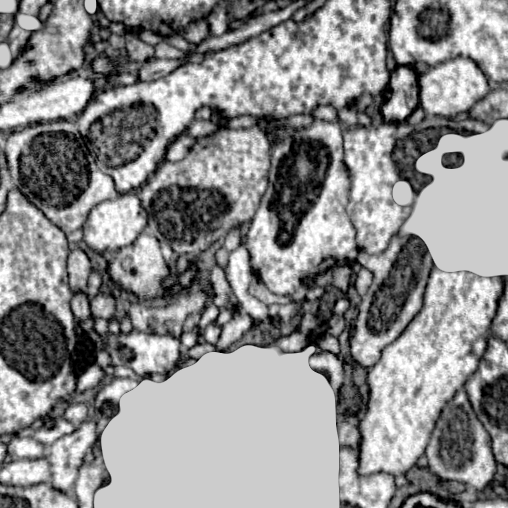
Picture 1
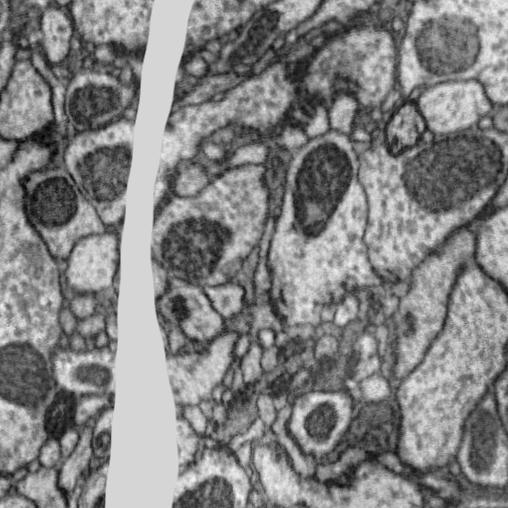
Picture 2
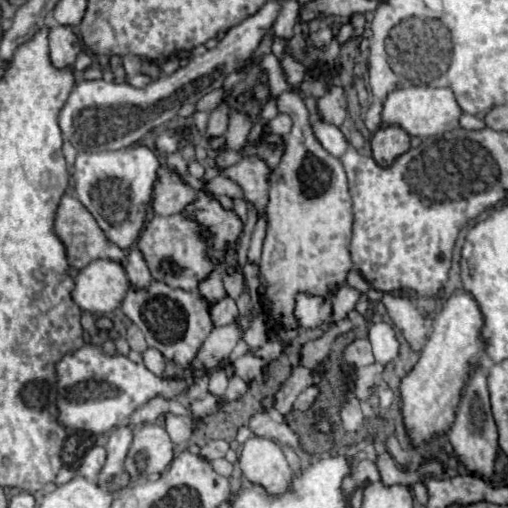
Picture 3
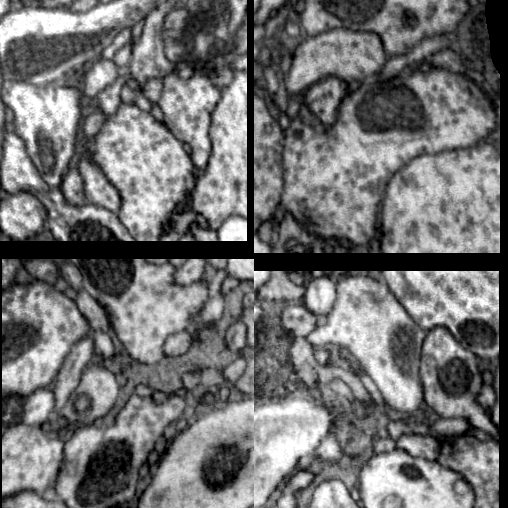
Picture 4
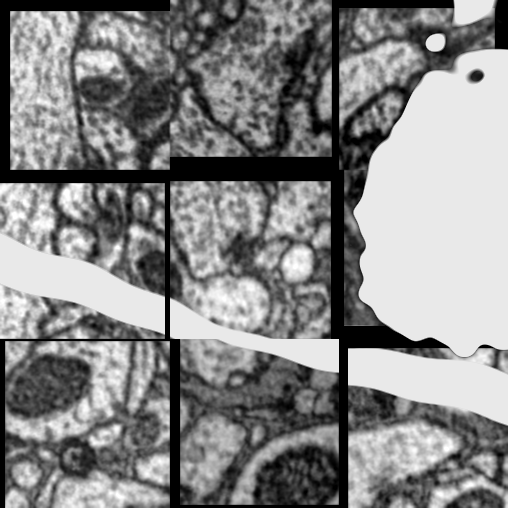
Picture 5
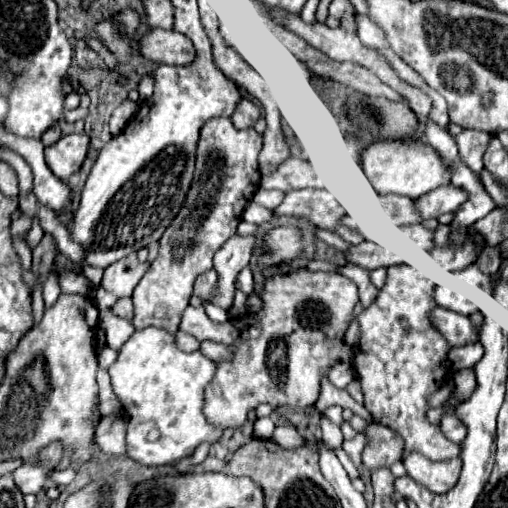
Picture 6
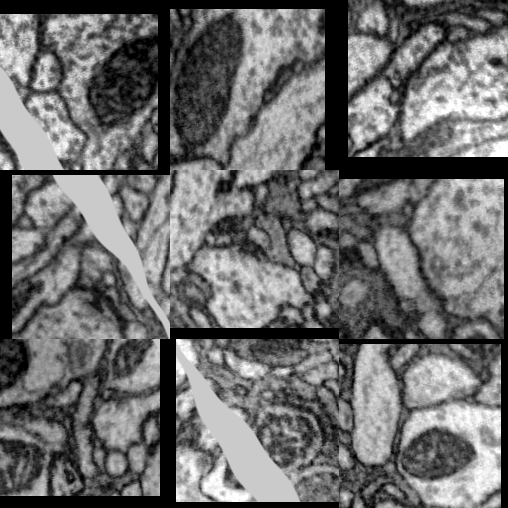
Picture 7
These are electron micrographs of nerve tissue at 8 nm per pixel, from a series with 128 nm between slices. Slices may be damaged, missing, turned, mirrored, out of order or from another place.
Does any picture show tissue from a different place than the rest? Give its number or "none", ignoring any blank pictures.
6

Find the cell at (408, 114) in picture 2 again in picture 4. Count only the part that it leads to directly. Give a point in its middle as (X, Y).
(324, 98)

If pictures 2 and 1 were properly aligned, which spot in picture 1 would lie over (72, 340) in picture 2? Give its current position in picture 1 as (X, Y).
(85, 309)

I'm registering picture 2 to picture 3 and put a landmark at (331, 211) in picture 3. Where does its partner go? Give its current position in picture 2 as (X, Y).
(345, 204)

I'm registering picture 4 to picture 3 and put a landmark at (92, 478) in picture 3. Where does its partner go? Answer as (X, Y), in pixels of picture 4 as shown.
(32, 425)

